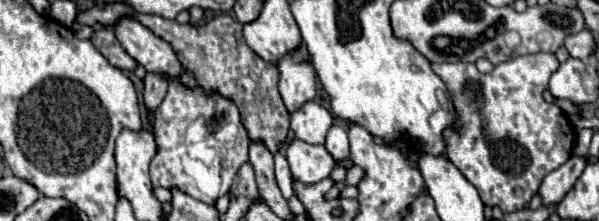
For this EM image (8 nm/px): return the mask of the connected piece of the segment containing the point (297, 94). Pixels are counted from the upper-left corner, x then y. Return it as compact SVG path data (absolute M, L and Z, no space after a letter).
M305 46L285 56L279 72L279 92L289 112L297 112L315 98L315 70Z

